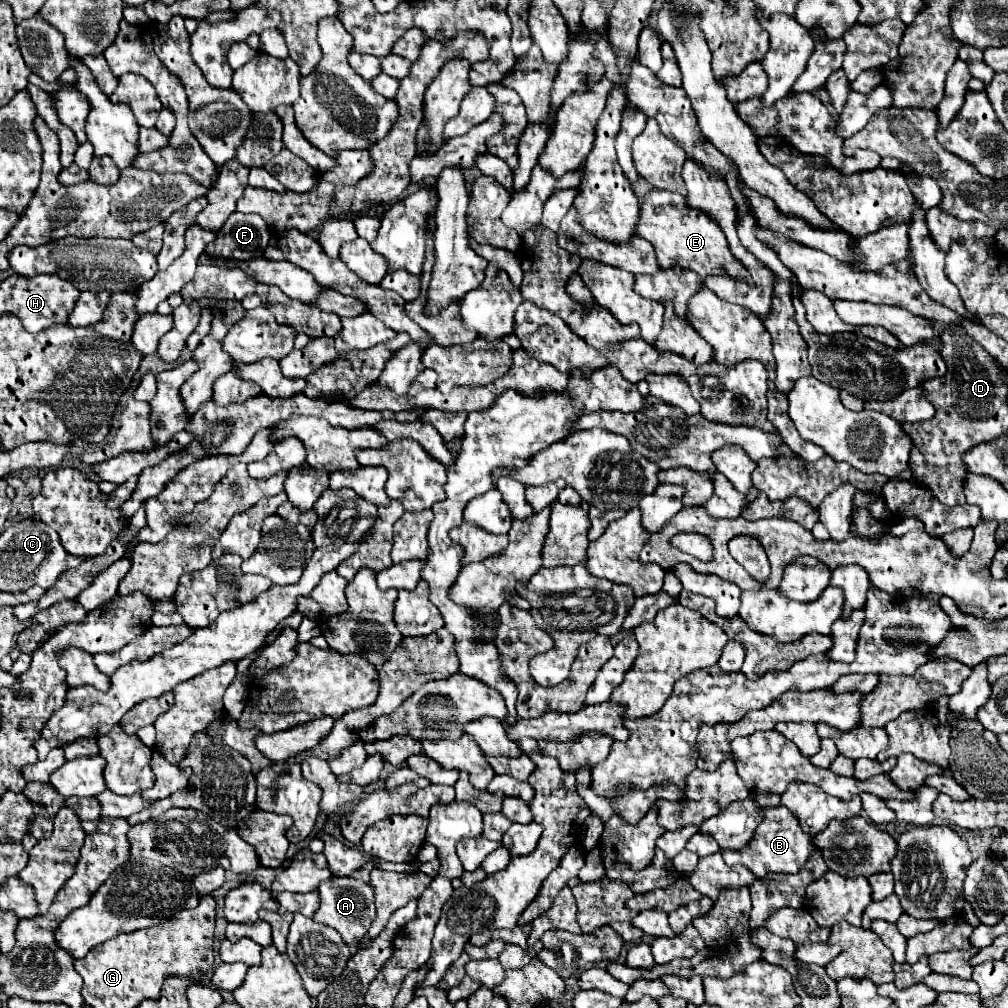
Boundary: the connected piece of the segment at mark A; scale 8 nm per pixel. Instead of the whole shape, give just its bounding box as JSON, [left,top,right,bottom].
[313,876,375,950]

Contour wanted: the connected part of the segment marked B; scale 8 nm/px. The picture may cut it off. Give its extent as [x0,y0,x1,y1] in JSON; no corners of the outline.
[721,806,815,878]

